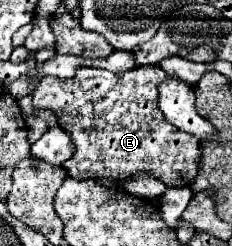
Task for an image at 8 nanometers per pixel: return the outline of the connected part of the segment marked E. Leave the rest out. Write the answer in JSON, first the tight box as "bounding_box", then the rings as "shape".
{"bounding_box":[33,66,201,188],"shape":[[[79,66],[77,74],[69,80],[63,78],[41,78],[33,92],[33,104],[45,106],[57,114],[59,126],[69,132],[71,142],[75,146],[73,156],[63,164],[69,176],[77,180],[85,178],[109,178],[115,186],[123,186],[125,180],[137,178],[141,174],[155,176],[167,188],[189,186],[199,170],[201,148],[195,136],[175,130],[159,112],[159,84],[167,78],[167,74],[159,66],[139,66],[125,74],[113,74],[103,68]]]}

